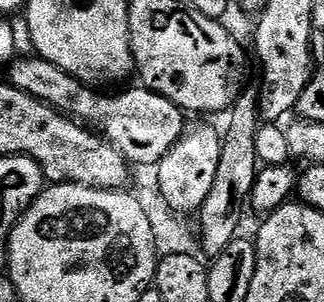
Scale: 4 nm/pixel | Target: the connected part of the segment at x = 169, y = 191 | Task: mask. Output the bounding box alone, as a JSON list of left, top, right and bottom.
[154,121,222,213]

